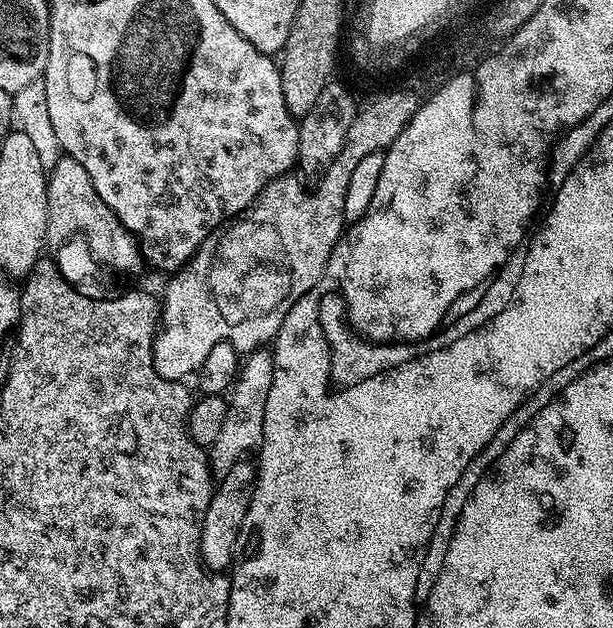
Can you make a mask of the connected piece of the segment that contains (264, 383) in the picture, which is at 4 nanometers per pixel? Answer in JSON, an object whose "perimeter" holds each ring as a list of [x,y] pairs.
{"perimeter":[[[259,349],[249,352],[241,364],[238,378],[228,395],[226,420],[220,429],[220,437],[208,449],[210,469],[215,476],[221,477],[236,465],[239,459],[249,456],[261,444],[264,433],[264,405],[268,401],[268,389],[272,389],[274,376],[274,352]]]}

